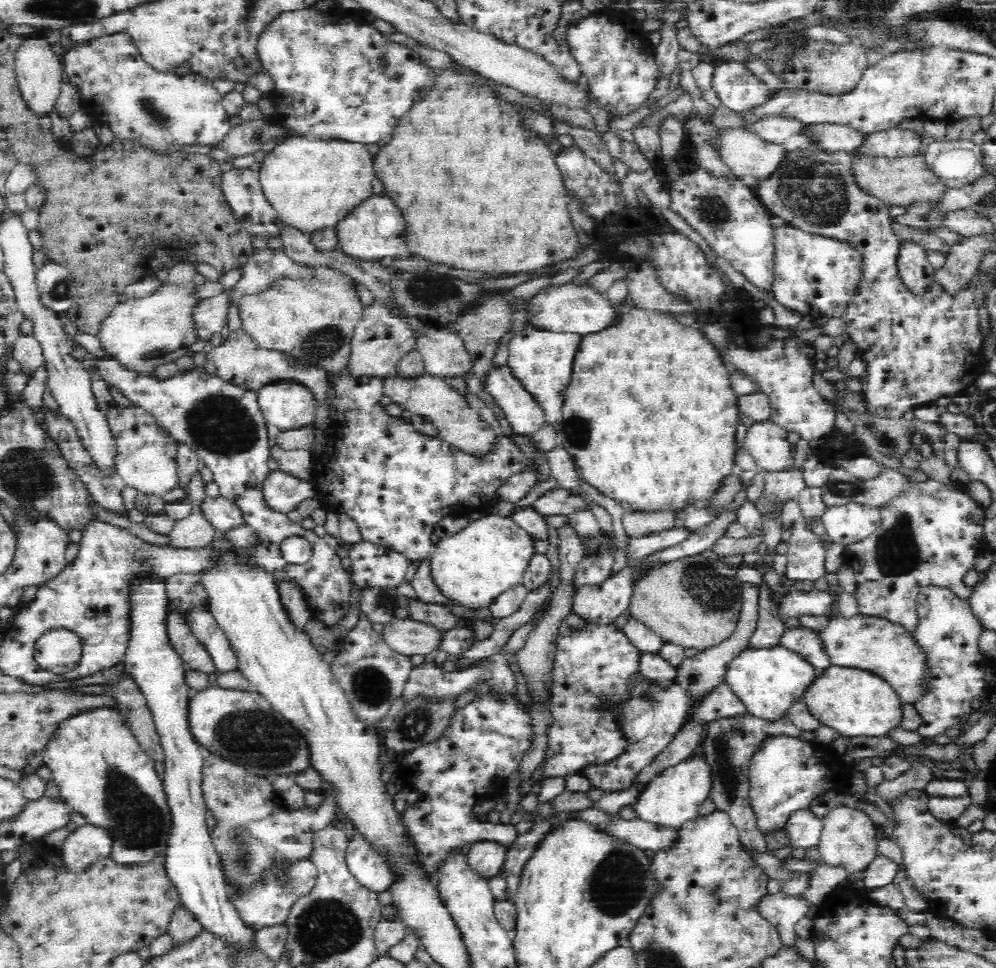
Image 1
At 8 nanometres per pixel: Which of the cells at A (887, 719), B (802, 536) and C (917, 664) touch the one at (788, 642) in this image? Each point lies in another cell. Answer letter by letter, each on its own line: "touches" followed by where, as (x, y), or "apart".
A: touches (824, 669)
B: apart
C: touches (825, 648)

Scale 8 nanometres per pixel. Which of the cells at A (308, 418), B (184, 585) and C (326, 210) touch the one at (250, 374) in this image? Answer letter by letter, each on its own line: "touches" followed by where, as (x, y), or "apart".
A: touches (301, 384)
B: apart
C: apart

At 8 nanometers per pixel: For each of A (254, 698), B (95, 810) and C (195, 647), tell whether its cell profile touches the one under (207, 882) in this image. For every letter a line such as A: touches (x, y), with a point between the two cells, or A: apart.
A: touches (190, 723)
B: touches (169, 813)
C: touches (170, 641)

